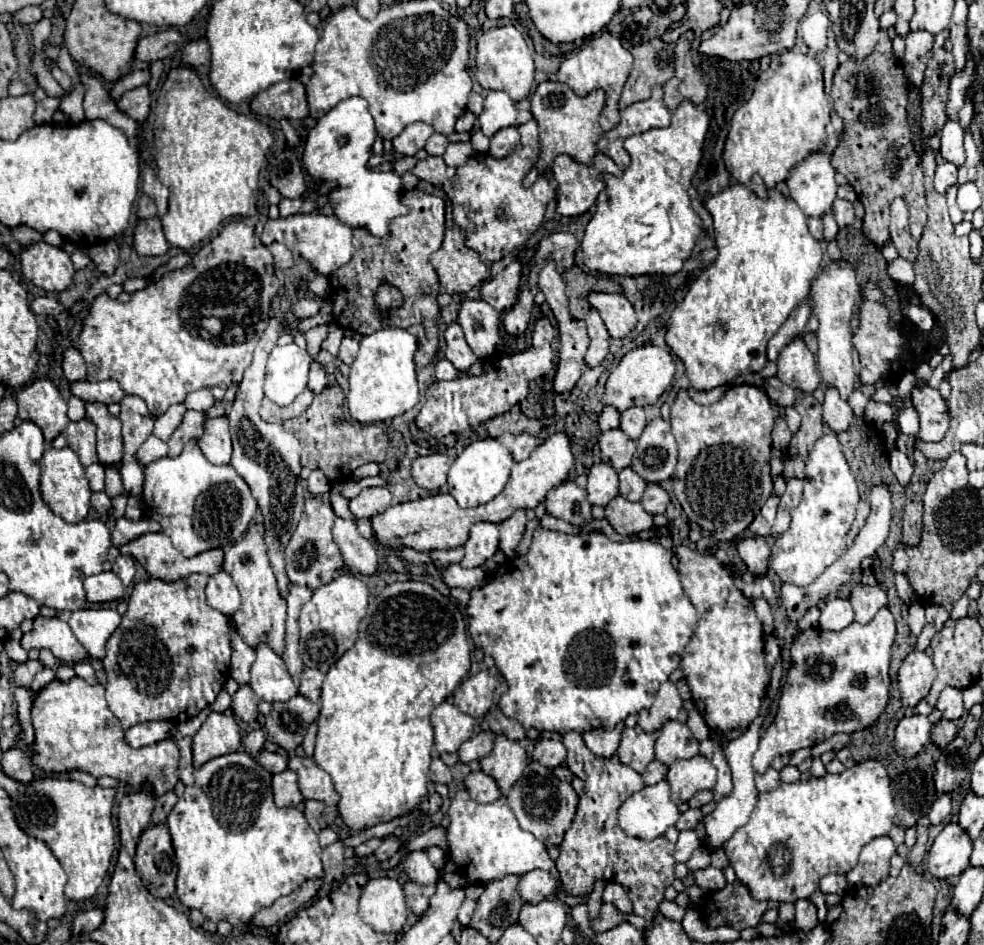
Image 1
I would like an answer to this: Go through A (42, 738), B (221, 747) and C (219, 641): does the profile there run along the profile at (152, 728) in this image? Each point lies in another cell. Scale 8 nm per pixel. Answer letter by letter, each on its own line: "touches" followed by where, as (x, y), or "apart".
A: touches (141, 746)
B: apart
C: touches (149, 721)

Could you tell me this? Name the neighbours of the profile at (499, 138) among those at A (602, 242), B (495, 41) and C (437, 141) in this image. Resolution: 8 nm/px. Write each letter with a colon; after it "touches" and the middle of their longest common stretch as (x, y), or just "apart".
A: apart
B: apart
C: apart

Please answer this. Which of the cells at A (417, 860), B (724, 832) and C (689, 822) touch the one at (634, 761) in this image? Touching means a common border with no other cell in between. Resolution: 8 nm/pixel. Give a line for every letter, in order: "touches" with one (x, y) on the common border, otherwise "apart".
A: apart
B: apart
C: apart

